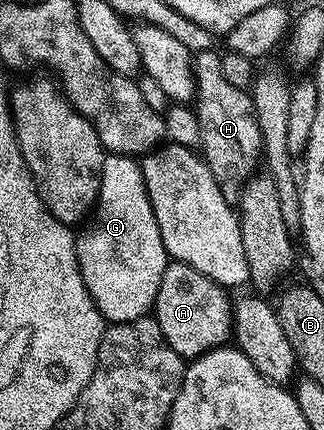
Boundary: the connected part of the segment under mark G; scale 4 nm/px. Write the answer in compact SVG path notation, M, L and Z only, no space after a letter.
M104 155L99 196L85 223L78 229L75 237L75 254L79 263L79 274L87 293L104 321L124 324L148 315L154 309L157 290L161 290L161 278L167 269L169 257L147 191L143 188L140 161L135 156Z

